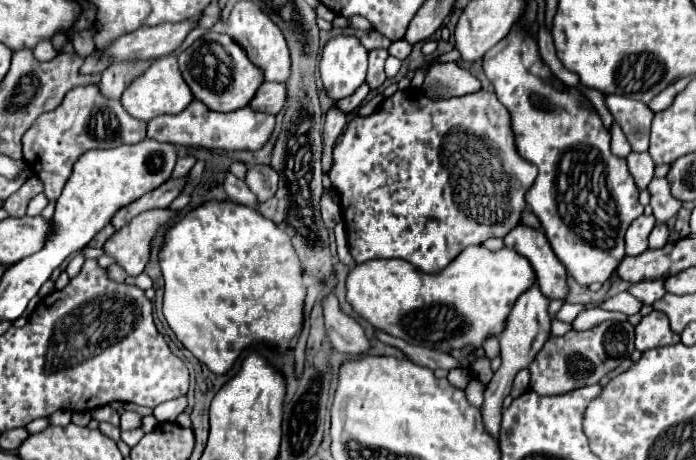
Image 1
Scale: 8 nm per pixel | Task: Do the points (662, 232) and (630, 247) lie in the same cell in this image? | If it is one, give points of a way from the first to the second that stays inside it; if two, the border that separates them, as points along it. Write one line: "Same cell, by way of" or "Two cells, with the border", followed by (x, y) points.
Two cells, with the border (649, 249), (648, 237), (649, 234), (653, 231), (653, 228), (655, 227), (656, 223)

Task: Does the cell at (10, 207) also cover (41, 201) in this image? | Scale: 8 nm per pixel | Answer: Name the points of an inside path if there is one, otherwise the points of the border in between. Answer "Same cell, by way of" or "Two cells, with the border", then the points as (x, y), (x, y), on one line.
Two cells, with the border (26, 215), (28, 203), (37, 194), (42, 193)

